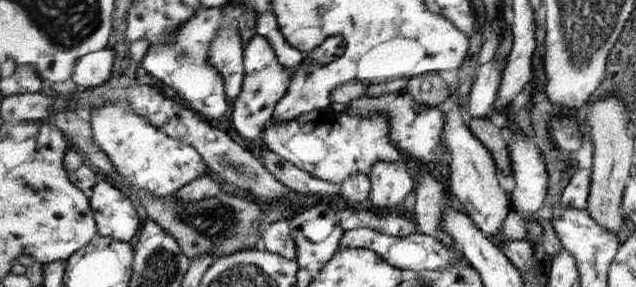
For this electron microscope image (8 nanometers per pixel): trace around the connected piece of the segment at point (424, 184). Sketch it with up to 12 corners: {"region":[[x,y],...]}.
{"region":[[419,168],[413,216],[418,231],[454,246],[442,231],[447,188]]}

